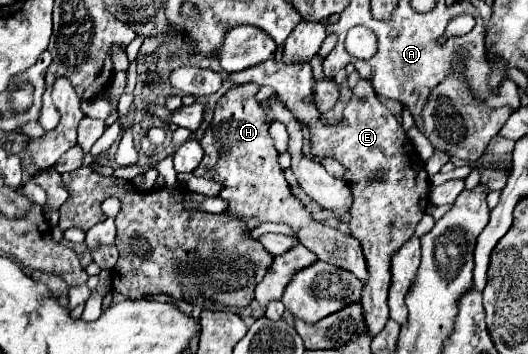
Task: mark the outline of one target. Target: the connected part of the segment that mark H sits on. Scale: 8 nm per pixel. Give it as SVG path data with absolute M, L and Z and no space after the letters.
M245 84L229 88L219 98L213 122L207 128L205 136L199 140L205 150L203 162L197 166L193 174L207 180L219 180L225 184L219 196L229 202L227 214L237 218L255 216L263 222L283 222L299 234L299 242L307 246L313 254L317 254L319 260L351 270L359 280L365 282L369 278L369 272L357 238L351 238L349 234L315 222L311 218L311 212L291 194L283 170L277 162L279 152L275 150L273 138L269 136L271 118L261 108L261 102L257 102L257 92L257 84Z

